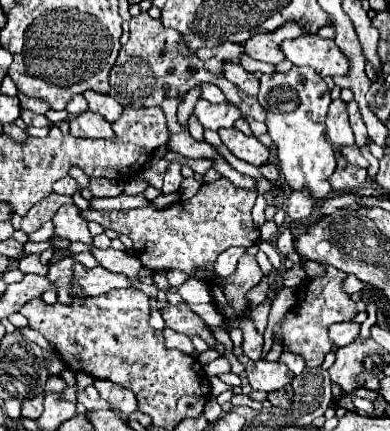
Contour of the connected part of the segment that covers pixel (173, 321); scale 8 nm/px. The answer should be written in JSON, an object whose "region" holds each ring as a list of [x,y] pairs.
{"region":[[[186,304],[180,306],[168,306],[162,312],[162,318],[166,322],[166,326],[170,326],[176,332],[182,332],[186,336],[202,336],[210,348],[216,346],[216,338],[206,330],[206,324],[202,318],[198,318]]]}

